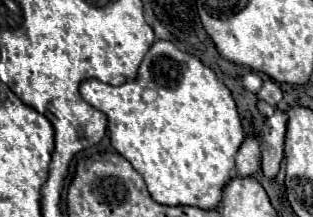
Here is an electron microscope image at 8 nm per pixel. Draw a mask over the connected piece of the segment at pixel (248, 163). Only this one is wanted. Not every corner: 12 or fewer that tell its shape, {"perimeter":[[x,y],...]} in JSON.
{"perimeter":[[249,136],[235,160],[235,174],[253,176],[261,166],[259,140]]}

